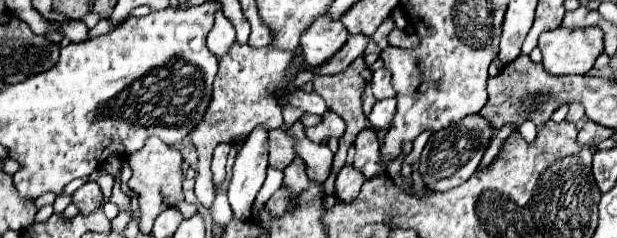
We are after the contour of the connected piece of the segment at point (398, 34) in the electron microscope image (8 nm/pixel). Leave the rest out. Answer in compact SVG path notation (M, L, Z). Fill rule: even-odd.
M391 29L391 33L389 33L389 45L395 45L395 47L415 47L415 43L419 43L419 37L413 33L405 33L403 29Z

